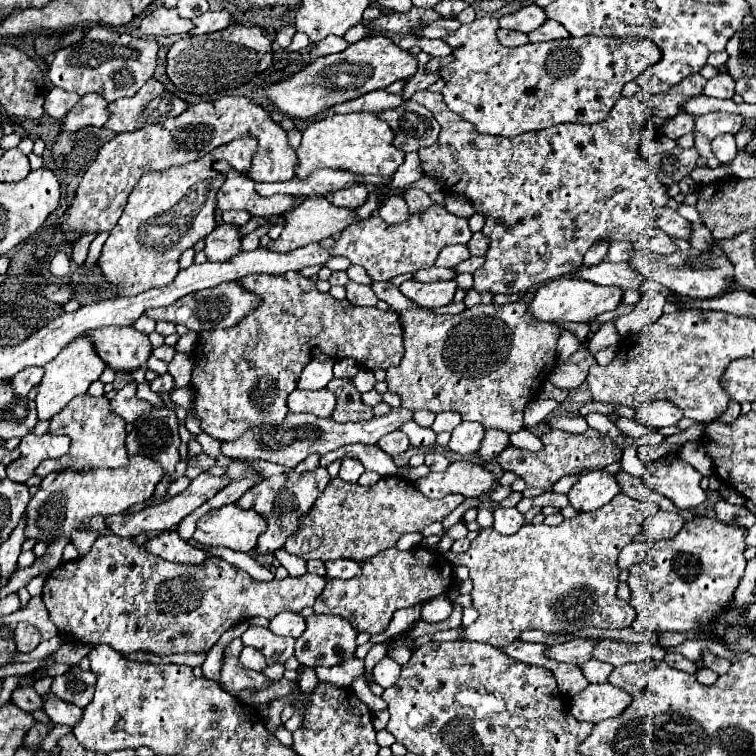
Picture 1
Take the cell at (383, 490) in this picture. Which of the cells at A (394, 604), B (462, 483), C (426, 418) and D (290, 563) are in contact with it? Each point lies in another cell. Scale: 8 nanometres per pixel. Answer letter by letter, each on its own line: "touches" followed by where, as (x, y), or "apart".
A: touches (376, 553)
B: touches (437, 498)
C: apart
D: touches (293, 554)

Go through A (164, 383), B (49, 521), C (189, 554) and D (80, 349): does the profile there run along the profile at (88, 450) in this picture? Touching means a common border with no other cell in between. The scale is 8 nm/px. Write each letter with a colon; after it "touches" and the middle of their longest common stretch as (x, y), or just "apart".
A: apart
B: touches (87, 467)
C: apart
D: touches (67, 403)

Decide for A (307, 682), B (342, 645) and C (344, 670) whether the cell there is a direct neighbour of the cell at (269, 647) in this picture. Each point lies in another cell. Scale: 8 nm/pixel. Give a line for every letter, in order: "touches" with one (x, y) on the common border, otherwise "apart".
A: apart
B: touches (293, 647)
C: apart

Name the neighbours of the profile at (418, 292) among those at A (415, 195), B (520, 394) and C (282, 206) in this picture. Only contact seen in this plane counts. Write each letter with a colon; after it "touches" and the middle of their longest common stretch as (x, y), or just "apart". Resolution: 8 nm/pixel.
A: apart
B: touches (425, 307)
C: apart

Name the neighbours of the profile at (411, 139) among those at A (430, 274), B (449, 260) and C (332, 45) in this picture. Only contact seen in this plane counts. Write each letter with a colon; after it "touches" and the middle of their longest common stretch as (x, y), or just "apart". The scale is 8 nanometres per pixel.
A: apart
B: apart
C: apart

